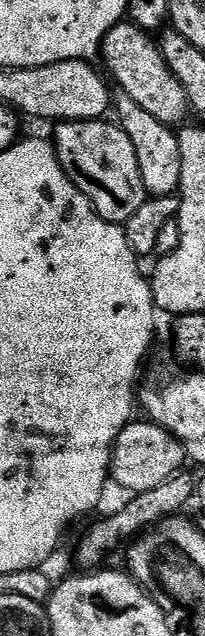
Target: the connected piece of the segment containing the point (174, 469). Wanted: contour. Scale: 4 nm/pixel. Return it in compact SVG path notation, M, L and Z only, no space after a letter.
M133 421L125 425L112 444L112 466L110 479L113 484L125 487L128 493L154 489L170 477L185 470L186 456L184 447L166 429L151 421Z

